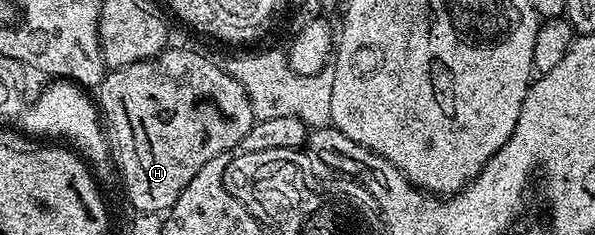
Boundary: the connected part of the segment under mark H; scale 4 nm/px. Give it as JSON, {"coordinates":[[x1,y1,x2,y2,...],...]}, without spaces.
{"coordinates":[[169,46,152,60,138,60,136,64,106,71,95,89,95,103,103,117,119,180,121,176,125,183,125,196,137,212,168,213,179,194,183,194,187,182,191,182,211,158,225,156,232,148,236,149,255,123,243,86,239,86,222,65,220,68,203,53,189,48]]}

